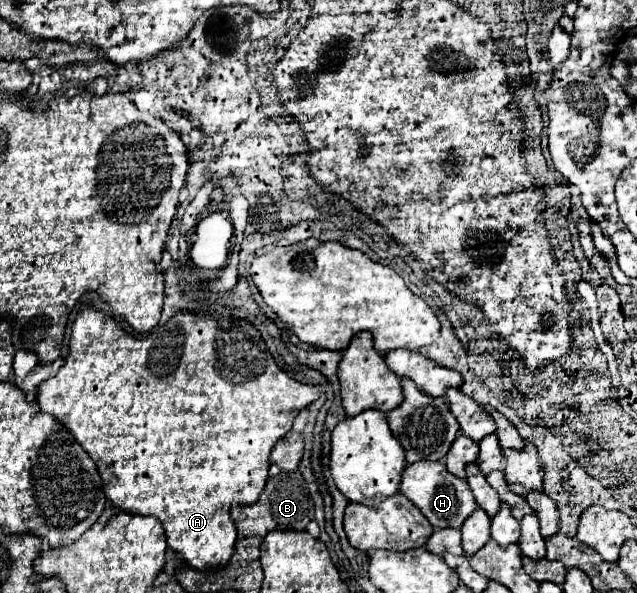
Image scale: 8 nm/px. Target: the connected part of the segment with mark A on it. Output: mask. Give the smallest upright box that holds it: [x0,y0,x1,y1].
[36,307,320,571]

